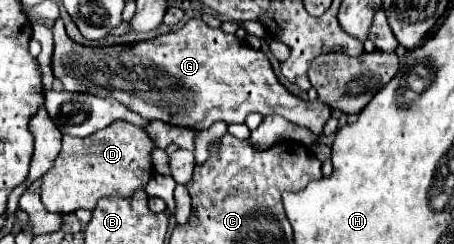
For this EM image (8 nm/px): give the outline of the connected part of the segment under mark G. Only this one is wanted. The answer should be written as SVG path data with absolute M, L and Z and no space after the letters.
M192 17L184 27L180 29L174 29L174 31L168 31L168 33L162 33L154 39L146 39L146 41L136 41L136 43L122 43L122 45L108 45L108 47L86 47L86 45L78 45L74 43L68 35L66 35L66 29L64 29L64 23L62 19L56 21L54 25L54 53L52 53L52 73L54 77L62 83L62 89L64 91L72 91L72 93L88 93L88 95L96 95L96 97L112 97L116 101L120 101L122 105L126 105L130 111L142 115L144 119L160 119L164 123L170 123L170 125L180 125L180 127L194 127L194 129L208 129L212 123L216 121L226 121L226 123L244 123L246 115L256 111L264 117L268 115L280 115L284 117L286 121L290 123L296 123L296 125L302 125L302 127L308 127L314 135L320 135L322 133L322 127L324 123L330 119L330 109L320 103L320 101L302 101L298 97L294 97L292 93L286 91L284 85L280 85L280 81L276 79L274 71L272 71L272 65L268 61L268 57L262 53L262 51L254 51L246 41L240 41L236 35L226 35L222 29L214 29L210 25L206 25L200 17Z

